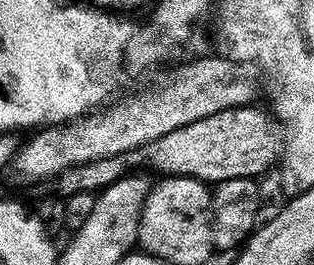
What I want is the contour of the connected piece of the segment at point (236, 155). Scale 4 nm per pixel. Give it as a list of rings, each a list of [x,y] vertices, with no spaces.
[[[254,105],[228,107],[206,118],[170,131],[170,133],[166,133],[166,135],[162,135],[159,139],[148,142],[144,146],[65,169],[53,180],[52,185],[54,185],[55,191],[53,194],[67,199],[78,193],[96,193],[107,188],[126,174],[142,169],[142,166],[158,171],[157,174],[161,176],[194,177],[210,185],[226,179],[257,178],[258,175],[269,169],[275,157],[277,160],[280,153],[280,141],[271,116],[265,110],[262,112],[256,108],[257,106]]]

